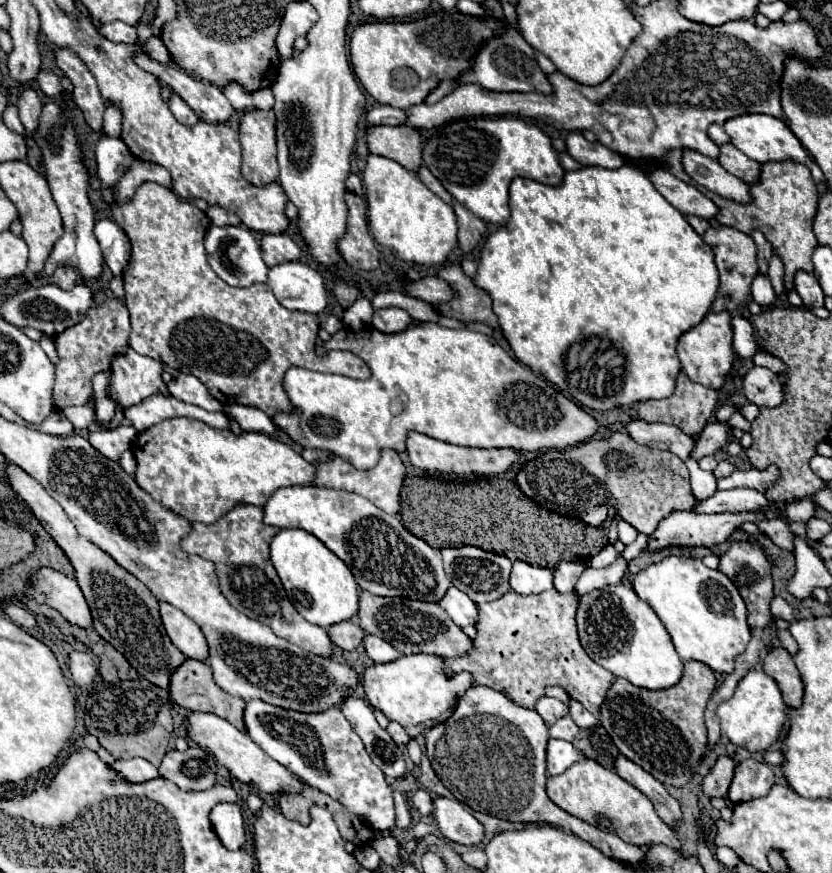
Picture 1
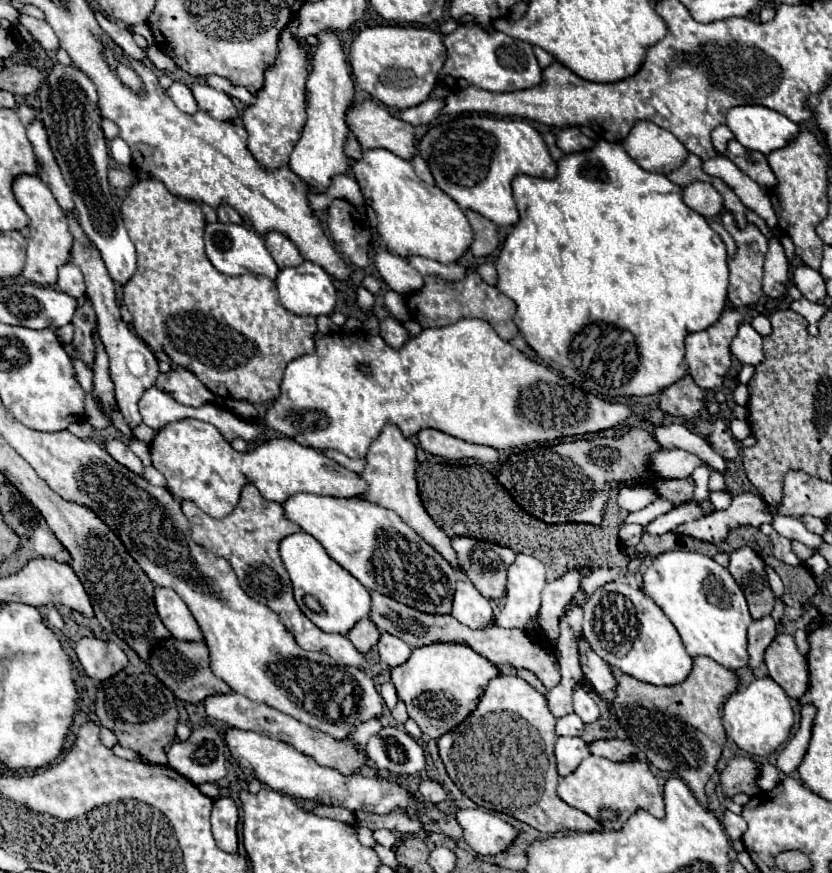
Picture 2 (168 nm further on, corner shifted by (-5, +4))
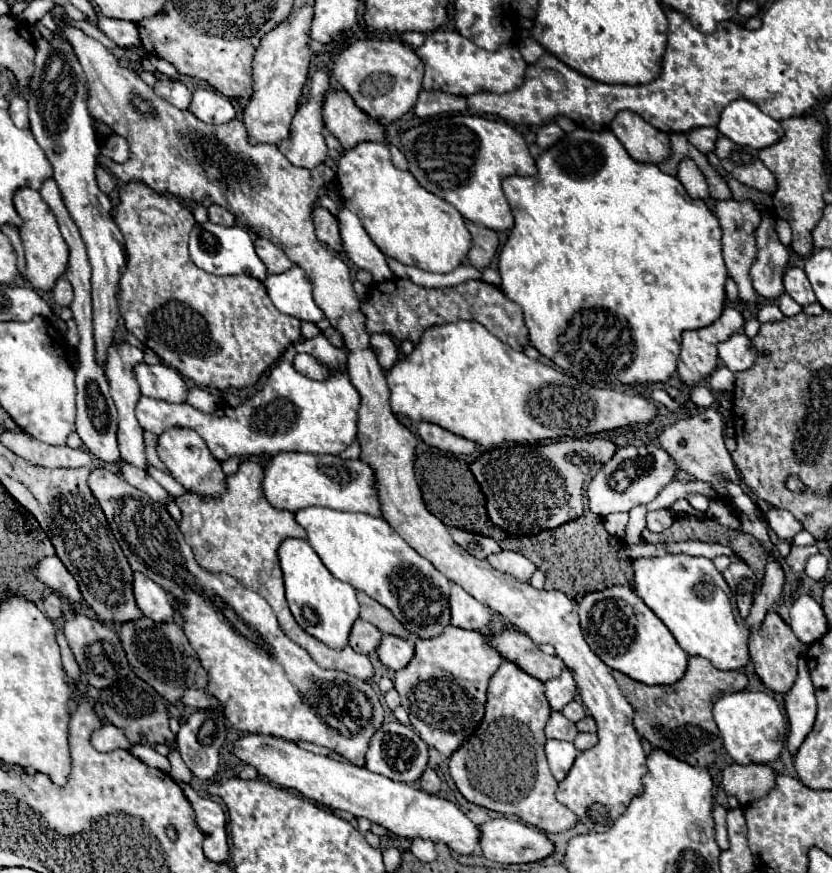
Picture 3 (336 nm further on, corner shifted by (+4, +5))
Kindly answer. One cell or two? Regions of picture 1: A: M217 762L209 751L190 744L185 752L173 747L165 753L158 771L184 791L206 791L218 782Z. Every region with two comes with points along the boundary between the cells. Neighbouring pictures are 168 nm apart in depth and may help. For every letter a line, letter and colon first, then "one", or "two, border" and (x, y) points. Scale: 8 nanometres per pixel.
A: one

